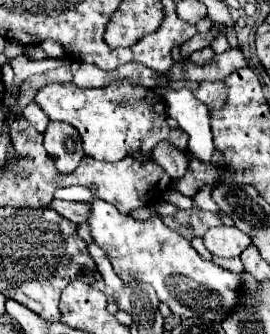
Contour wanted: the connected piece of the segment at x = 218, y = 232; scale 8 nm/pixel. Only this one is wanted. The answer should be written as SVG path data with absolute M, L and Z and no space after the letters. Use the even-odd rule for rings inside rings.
M220 224L204 234L204 244L212 256L234 258L240 256L252 244L252 240L244 232L236 230L236 226Z

